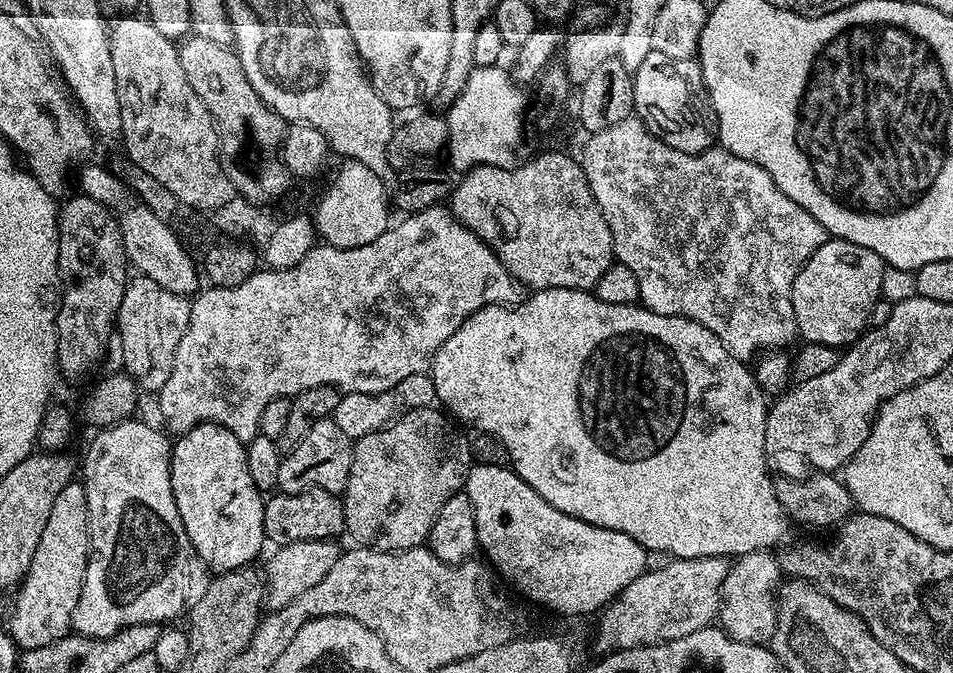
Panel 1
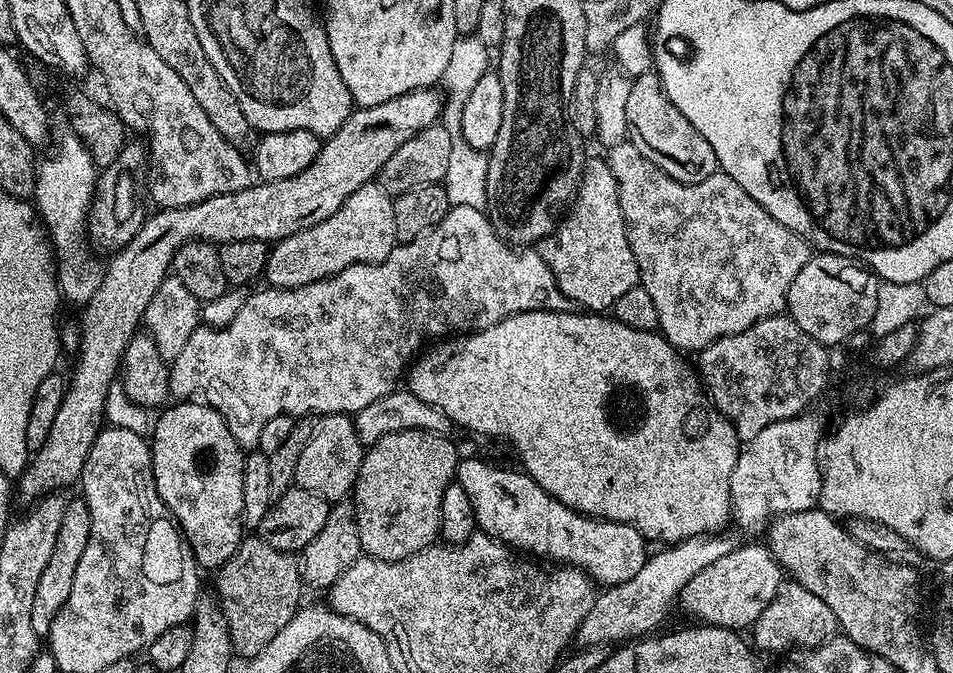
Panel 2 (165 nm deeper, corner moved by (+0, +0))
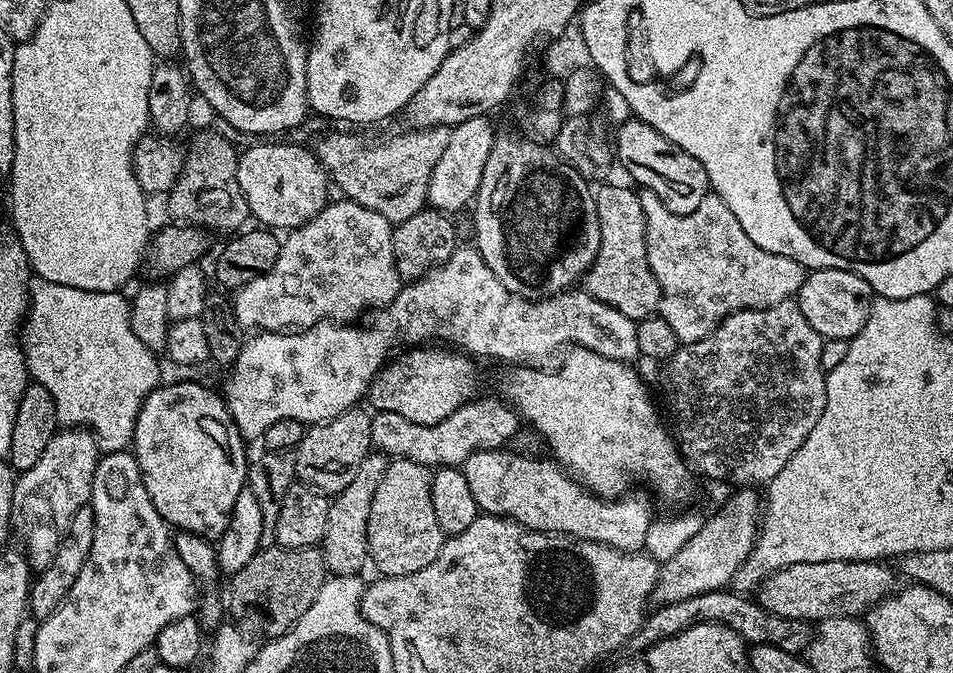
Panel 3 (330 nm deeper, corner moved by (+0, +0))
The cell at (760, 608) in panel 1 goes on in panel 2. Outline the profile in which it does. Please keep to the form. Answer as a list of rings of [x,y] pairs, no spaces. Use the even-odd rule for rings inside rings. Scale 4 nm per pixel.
[[[792,582],[789,585],[789,588],[788,585],[781,587],[780,593],[770,601],[766,610],[762,610],[762,614],[750,629],[751,643],[761,653],[784,652],[787,648],[796,647],[807,650],[837,635],[838,625],[830,606],[826,606],[822,598],[810,594],[810,590],[806,590],[801,584]]]

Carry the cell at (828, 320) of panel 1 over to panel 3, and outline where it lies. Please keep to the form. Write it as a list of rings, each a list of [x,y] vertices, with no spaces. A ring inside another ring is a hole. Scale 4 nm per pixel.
[[[818,268],[805,275],[794,299],[802,314],[806,314],[806,322],[810,322],[810,326],[814,326],[814,330],[818,330],[825,340],[851,340],[858,330],[862,330],[862,326],[866,326],[866,318],[870,318],[874,293],[868,280],[857,272],[841,268]]]

